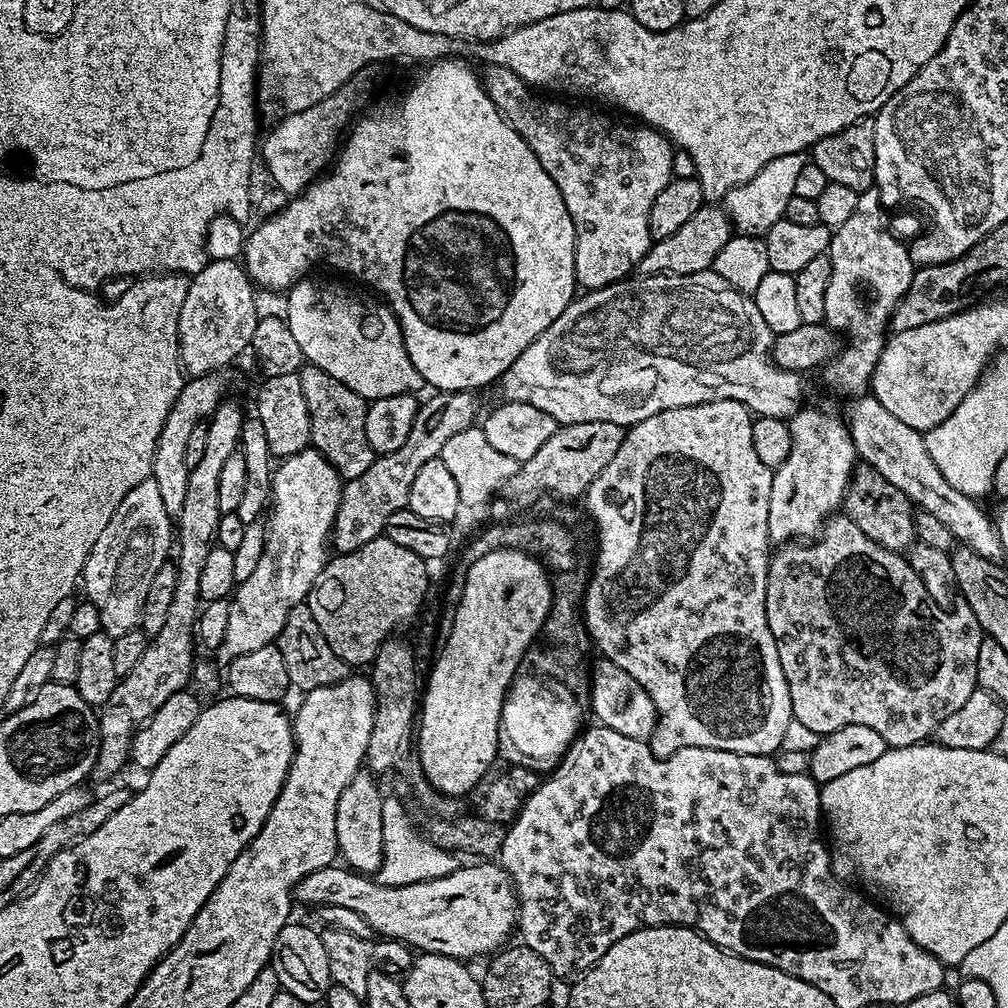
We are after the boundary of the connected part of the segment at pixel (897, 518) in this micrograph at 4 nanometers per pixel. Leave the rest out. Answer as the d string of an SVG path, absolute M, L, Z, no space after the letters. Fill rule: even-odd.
M863 462L857 463L852 469L852 477L844 491L842 512L852 519L862 534L866 534L866 538L878 542L878 546L891 552L903 553L916 540L916 518L912 501L906 498L906 494L902 494L902 490L898 490L898 486L886 482L882 474Z

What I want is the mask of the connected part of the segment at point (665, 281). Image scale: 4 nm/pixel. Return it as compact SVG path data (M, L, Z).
M711 270L706 272L695 272L694 274L678 274L673 276L671 274L661 274L658 276L645 276L643 274L637 275L635 278L625 278L617 280L614 284L608 284L604 288L593 288L585 291L583 294L577 295L572 303L568 305L566 310L562 310L562 314L558 314L558 318L554 318L554 322L550 322L550 326L546 326L546 330L542 330L542 334L538 334L538 338L534 338L534 342L530 342L530 346L526 346L526 350L522 350L522 354L518 354L516 361L507 368L498 381L498 389L504 395L503 399L507 403L522 402L526 406L538 406L538 410L542 410L542 414L550 414L550 418L554 418L557 425L563 426L566 424L577 424L578 422L614 422L615 424L622 424L631 426L642 422L646 418L650 418L654 414L658 414L662 410L674 410L682 406L694 406L695 404L705 404L706 402L714 402L715 400L733 400L734 402L742 402L748 407L749 412L755 414L760 418L767 418L769 420L784 420L790 418L795 412L800 411L804 400L804 384L801 373L791 372L790 370L782 370L772 360L772 341L774 334L770 330L770 326L766 326L766 322L762 319L762 313L758 311L755 299L751 295L740 292L734 286L730 286L730 282L726 282L722 277Z

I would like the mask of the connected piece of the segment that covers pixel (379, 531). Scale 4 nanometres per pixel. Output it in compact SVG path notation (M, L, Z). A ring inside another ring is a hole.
M437 391L432 395L436 396L417 407L414 426L410 426L410 438L406 438L406 443L390 454L376 456L370 470L343 485L330 537L331 547L337 553L353 552L366 546L366 542L374 542L374 538L383 536L390 514L408 507L410 486L418 470L422 470L426 462L437 459L442 446L446 446L446 441L454 438L454 434L462 434L462 430L477 423L476 400L471 391Z

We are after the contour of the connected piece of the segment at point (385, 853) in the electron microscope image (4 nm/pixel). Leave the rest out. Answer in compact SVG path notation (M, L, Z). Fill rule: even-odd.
M386 798L382 802L382 866L374 878L386 886L406 886L414 882L426 882L442 878L461 867L461 859L440 849L427 840L416 826L411 824L406 810L396 798Z

